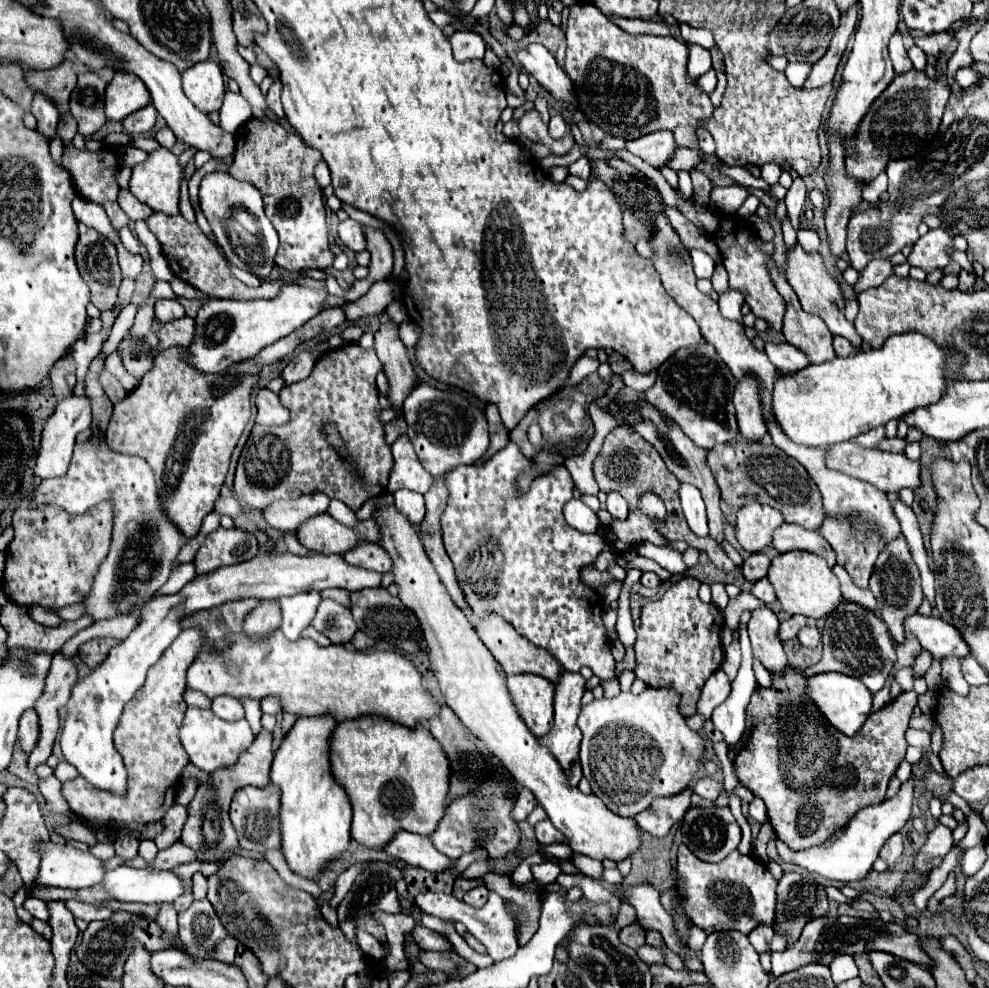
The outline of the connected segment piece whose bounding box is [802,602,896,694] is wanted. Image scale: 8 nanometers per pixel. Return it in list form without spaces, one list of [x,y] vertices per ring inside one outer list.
[[[840,602],[840,606],[834,612],[830,612],[830,616],[826,618],[826,624],[824,624],[822,642],[824,642],[822,660],[816,666],[804,668],[802,674],[814,676],[820,672],[842,672],[842,674],[862,680],[872,694],[884,686],[884,682],[894,666],[894,660],[896,660],[894,644],[888,636],[886,624],[880,620],[880,616],[864,610],[862,606],[858,606],[854,602]]]

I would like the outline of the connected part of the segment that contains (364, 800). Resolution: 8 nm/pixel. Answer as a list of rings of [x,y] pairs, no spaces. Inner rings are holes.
[[[360,716],[354,720],[344,720],[332,734],[330,760],[336,780],[344,786],[352,802],[354,818],[350,834],[364,848],[384,850],[384,844],[388,844],[400,830],[430,836],[446,812],[450,790],[448,756],[432,738],[430,730],[422,724],[406,728],[384,716]]]

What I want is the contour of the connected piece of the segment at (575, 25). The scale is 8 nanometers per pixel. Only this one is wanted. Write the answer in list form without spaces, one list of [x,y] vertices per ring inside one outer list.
[[[574,4],[570,6],[568,22],[566,22],[566,58],[564,70],[574,80],[580,100],[580,110],[586,120],[600,126],[604,132],[612,136],[620,136],[624,140],[634,140],[636,136],[644,136],[656,130],[670,130],[678,146],[686,146],[692,150],[698,148],[694,126],[698,120],[708,118],[714,110],[710,98],[702,92],[696,80],[688,76],[686,62],[688,50],[686,44],[674,36],[634,36],[618,28],[610,22],[602,12],[596,12],[590,4]]]

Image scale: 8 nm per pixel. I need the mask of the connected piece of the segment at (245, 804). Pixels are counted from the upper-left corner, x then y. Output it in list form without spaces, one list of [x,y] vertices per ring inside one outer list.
[[[268,784],[264,788],[244,786],[234,794],[230,806],[230,820],[238,832],[240,846],[246,850],[264,852],[270,848],[280,848],[280,788]]]

